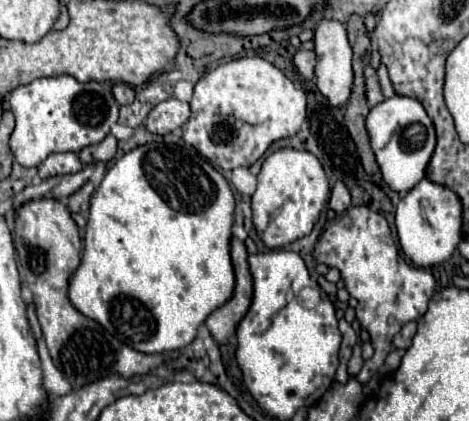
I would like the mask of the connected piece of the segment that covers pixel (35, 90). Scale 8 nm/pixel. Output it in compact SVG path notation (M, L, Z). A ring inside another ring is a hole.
M69 74L37 78L31 84L17 86L9 100L17 120L9 142L15 160L25 168L33 168L53 152L81 152L87 146L99 144L109 134L111 124L119 120L119 104L113 98L111 86L111 82L81 84Z

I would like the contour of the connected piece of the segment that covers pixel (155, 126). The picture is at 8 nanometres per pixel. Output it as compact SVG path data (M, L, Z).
M169 98L165 102L159 102L147 116L145 128L151 134L169 134L181 124L185 124L189 118L189 104L179 102L175 98Z

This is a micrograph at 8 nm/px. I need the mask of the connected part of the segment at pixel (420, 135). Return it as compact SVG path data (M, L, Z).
M395 94L393 98L387 98L379 106L371 108L367 116L367 130L371 134L371 146L375 150L383 180L395 192L409 192L425 176L425 168L435 150L435 128L423 104L415 98Z

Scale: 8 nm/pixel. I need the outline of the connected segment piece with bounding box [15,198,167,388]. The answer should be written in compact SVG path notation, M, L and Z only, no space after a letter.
M41 198L21 206L15 218L15 248L19 252L21 274L33 292L37 318L53 364L73 384L73 388L83 388L113 374L121 378L149 374L153 368L167 362L161 354L139 354L115 336L107 334L101 324L79 314L79 310L71 306L67 290L69 278L81 262L81 238L79 228L63 202Z

